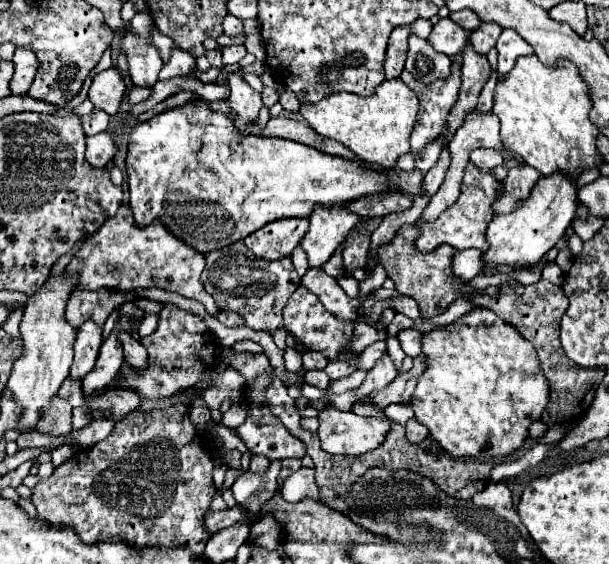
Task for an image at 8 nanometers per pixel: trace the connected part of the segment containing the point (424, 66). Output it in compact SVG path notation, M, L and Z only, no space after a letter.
M411 34L405 70L409 74L413 74L415 80L419 80L423 84L431 84L439 78L449 78L451 58L447 54L437 52L427 40Z

